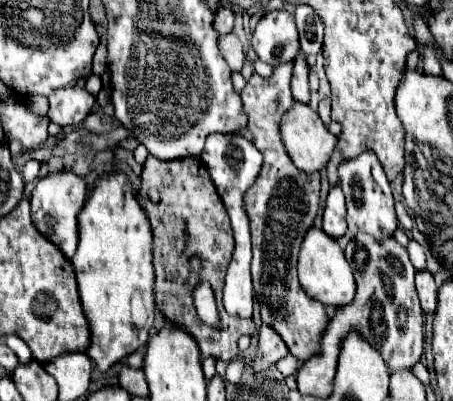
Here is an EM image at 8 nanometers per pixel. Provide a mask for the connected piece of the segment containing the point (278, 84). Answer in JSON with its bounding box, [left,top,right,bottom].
[242,63,328,361]

